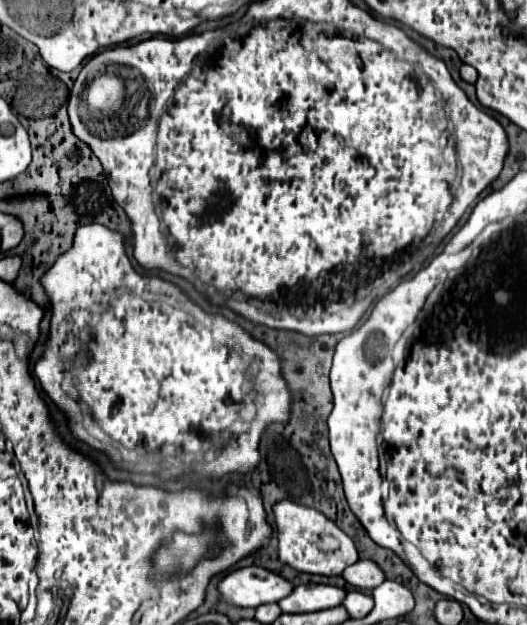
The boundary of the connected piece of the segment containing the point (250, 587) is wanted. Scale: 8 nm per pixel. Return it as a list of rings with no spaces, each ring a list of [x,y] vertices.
[[[261,566],[233,570],[219,582],[223,600],[243,608],[257,608],[261,604],[279,602],[281,598],[291,594],[293,588],[295,586],[281,574],[275,574]]]

